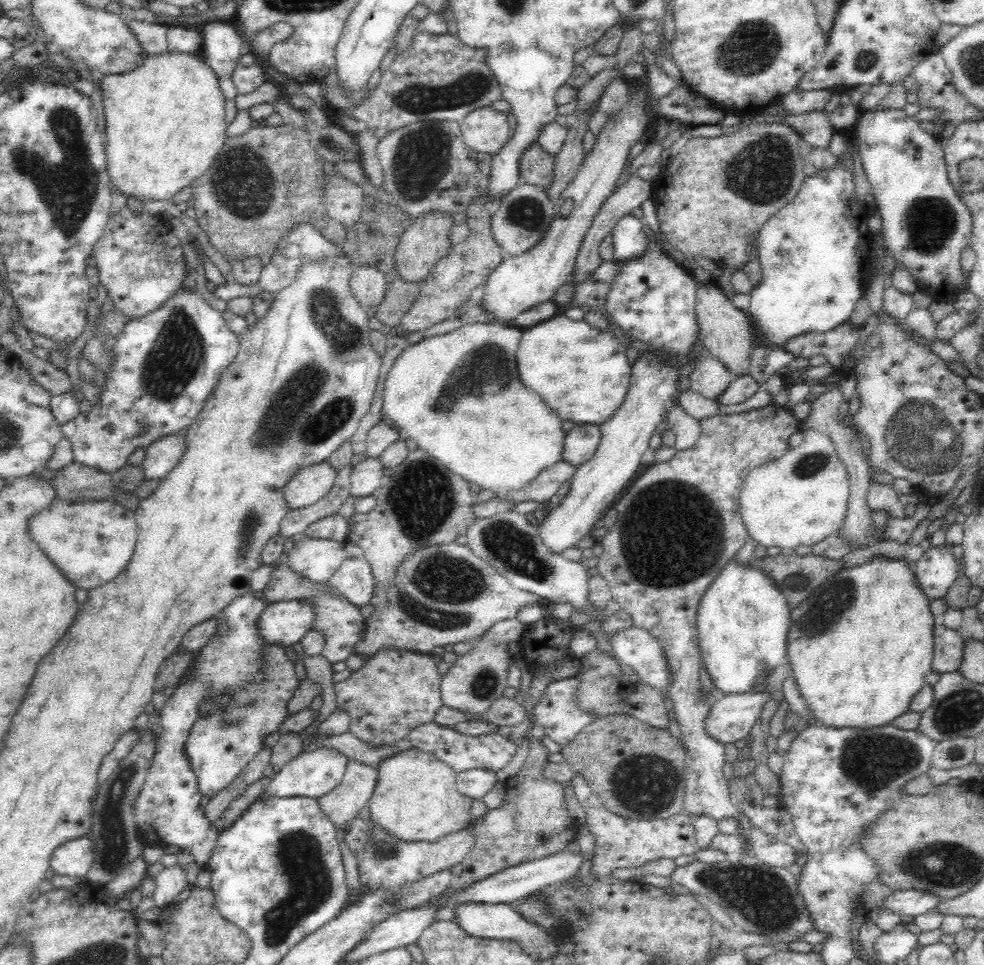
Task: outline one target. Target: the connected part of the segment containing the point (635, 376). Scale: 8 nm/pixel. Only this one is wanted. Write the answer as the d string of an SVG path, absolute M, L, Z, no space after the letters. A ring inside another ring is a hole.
M651 346L633 361L632 378L624 404L616 410L612 418L600 424L601 438L596 454L578 466L569 491L560 504L549 514L540 517L538 529L546 546L561 553L565 548L576 546L579 540L588 535L595 522L598 522L618 496L628 488L628 484L640 472L640 458L650 448L650 438L656 428L666 420L672 404L679 402L680 363L678 354L672 354L666 347Z

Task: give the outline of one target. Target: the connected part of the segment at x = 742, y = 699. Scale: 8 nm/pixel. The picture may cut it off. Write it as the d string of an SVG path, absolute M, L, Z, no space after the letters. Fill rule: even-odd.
M768 691L718 696L707 719L707 729L724 746L746 739L773 697Z

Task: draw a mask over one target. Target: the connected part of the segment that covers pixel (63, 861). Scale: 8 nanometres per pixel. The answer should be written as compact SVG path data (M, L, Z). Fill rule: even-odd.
M84 835L57 846L49 858L50 872L60 876L83 878L93 861L93 844L88 835Z

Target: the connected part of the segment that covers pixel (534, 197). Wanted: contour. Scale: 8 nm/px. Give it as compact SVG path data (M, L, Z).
M520 181L504 198L502 204L492 209L490 225L494 241L505 256L521 256L534 249L544 239L554 221L554 203L546 197L542 188Z

